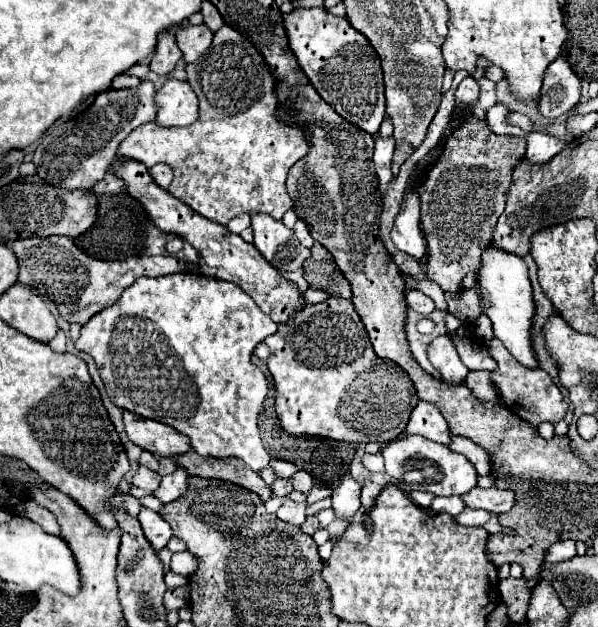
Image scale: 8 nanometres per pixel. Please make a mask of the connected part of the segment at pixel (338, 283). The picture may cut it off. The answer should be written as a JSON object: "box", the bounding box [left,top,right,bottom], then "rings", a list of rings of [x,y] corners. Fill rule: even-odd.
{"box":[303,242,351,300],"rings":[[[319,242],[313,244],[311,256],[309,260],[305,260],[303,270],[305,270],[305,280],[309,282],[311,288],[325,290],[329,294],[337,294],[347,300],[351,298],[349,282],[339,272],[337,264],[333,262],[333,256],[329,256],[329,252]]]}

